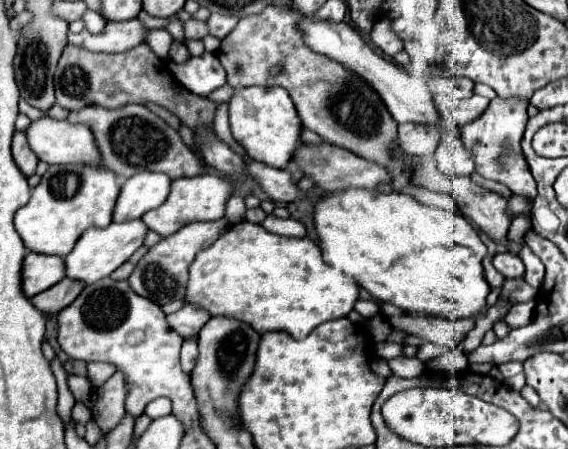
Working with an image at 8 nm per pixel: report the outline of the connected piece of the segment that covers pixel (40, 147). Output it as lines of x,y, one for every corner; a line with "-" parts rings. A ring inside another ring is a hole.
49,115
43,119
31,123
27,127
27,139
39,161
45,161
47,165
91,165
91,167
103,167
103,159
99,153
99,147
95,143
95,137
89,127
85,125
71,125
69,121
55,121

